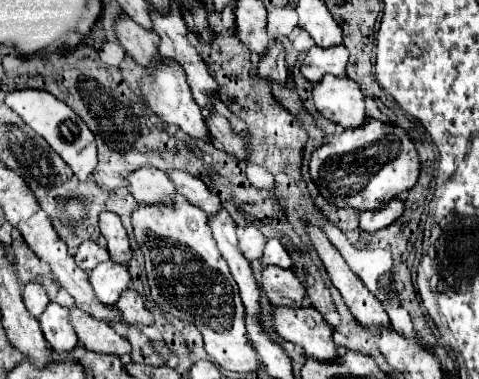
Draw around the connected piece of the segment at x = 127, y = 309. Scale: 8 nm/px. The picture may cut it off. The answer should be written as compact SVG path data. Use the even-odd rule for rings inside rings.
M124 290L124 294L120 294L120 298L118 298L118 302L114 306L120 310L122 320L126 324L150 326L154 322L152 320L152 314L144 306L142 296L136 290Z

